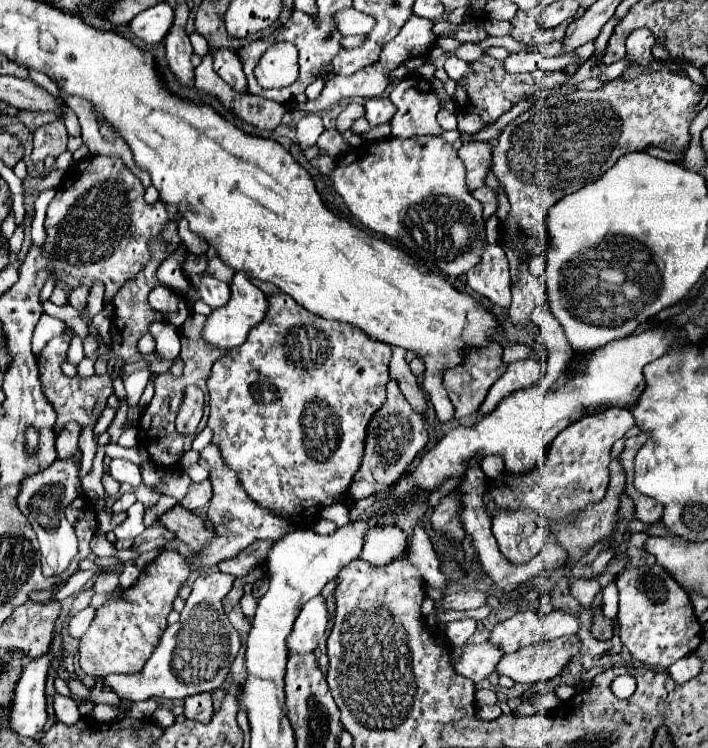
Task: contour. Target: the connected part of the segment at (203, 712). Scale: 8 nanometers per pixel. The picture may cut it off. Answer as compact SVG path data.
M200 693L200 695L188 697L188 699L184 701L184 715L186 715L188 719L202 721L202 723L206 723L208 719L212 719L214 707L212 707L212 697L210 697L210 693Z

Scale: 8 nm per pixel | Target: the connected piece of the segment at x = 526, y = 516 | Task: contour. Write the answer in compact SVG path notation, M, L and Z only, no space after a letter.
M530 511L498 513L498 517L494 517L492 533L498 541L502 555L510 563L528 563L542 551L545 541L550 536L550 530L538 526L536 521L538 515Z

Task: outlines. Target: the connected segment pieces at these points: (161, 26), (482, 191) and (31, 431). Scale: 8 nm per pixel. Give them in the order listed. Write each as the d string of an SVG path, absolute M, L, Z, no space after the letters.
M158 3L130 21L130 29L136 37L146 43L160 43L172 25L172 7L170 3Z
M480 187L480 189L476 189L472 195L482 203L482 207L484 207L482 213L484 213L486 219L496 213L496 209L498 209L498 193L496 193L494 189L490 189L490 187Z
M28 427L26 433L24 433L24 437L26 437L26 453L28 453L28 455L36 455L36 453L38 453L40 429L36 429L36 427Z

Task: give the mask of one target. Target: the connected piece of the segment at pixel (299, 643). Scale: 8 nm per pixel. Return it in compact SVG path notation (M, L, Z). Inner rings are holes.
M316 595L312 601L308 601L288 637L288 649L290 653L310 653L316 649L318 641L324 637L324 631L328 627L328 607L326 599L322 595Z

